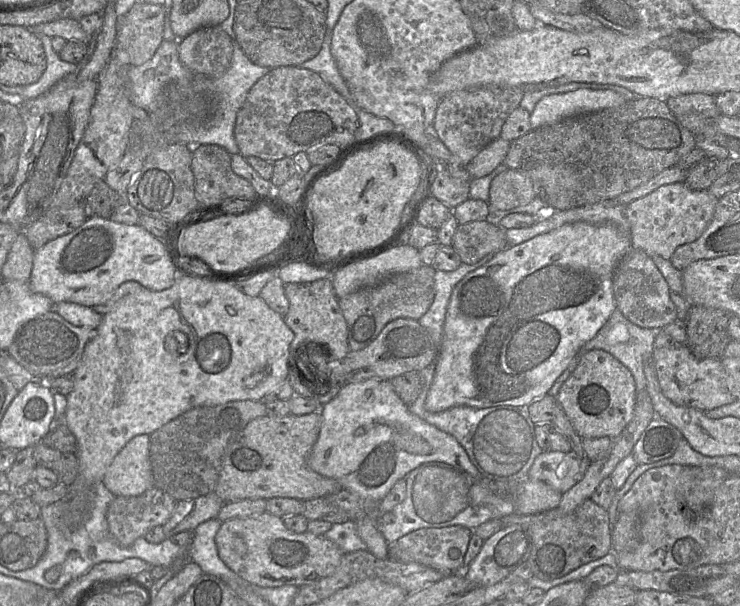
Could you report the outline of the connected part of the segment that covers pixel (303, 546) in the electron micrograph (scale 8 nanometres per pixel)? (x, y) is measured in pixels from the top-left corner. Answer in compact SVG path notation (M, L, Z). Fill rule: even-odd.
M267 511L256 516L231 518L222 522L216 533L215 543L220 559L228 568L244 580L261 587L300 587L319 580L333 573L344 555L340 548L324 535L315 535L309 531L295 533L285 526L281 517Z

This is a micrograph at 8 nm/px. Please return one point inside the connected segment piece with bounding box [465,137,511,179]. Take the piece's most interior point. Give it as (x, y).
(491, 156)

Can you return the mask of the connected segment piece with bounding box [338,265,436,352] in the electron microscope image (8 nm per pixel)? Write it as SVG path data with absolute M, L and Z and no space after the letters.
M422 265L415 270L394 274L375 286L339 298L338 303L347 323L350 352L367 347L392 320L398 318L419 320L433 303L435 272L432 266Z

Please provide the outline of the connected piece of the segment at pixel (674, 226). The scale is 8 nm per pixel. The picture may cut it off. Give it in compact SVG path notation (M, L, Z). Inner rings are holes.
M685 183L663 185L650 194L626 206L626 217L630 224L632 249L645 252L649 257L658 255L670 260L675 250L684 244L697 240L710 224L719 199L707 190L692 190Z

